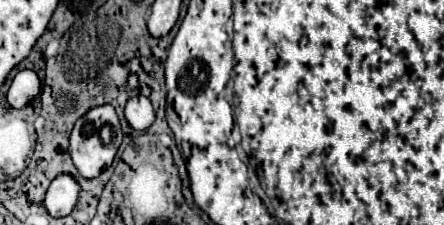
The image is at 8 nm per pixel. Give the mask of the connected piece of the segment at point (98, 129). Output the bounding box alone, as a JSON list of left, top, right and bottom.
[70,104,122,178]

